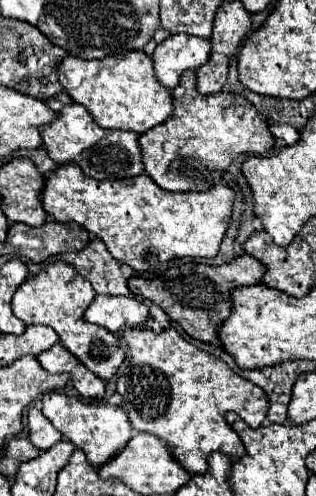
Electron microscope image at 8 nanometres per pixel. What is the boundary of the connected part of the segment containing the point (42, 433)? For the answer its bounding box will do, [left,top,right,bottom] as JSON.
[28,408,62,450]

